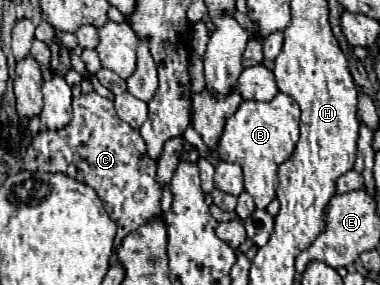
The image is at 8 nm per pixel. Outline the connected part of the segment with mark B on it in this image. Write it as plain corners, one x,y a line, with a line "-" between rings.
277,93
271,101
243,101
235,115
225,123
223,135
217,145
221,161
241,165
245,175
245,191
253,197
257,209
265,209
275,199
279,185
277,169
285,163
299,141
299,105
285,93

